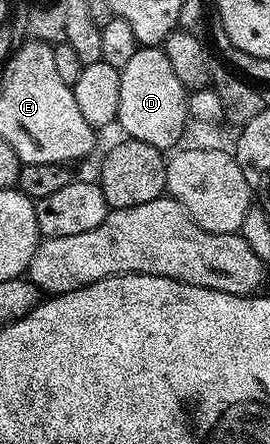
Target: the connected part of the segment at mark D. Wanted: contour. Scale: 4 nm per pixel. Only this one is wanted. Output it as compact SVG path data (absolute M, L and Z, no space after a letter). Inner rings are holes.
M139 46L136 54L132 54L128 66L120 71L122 77L117 123L122 124L126 131L123 133L129 139L148 142L148 146L173 149L184 132L188 89L182 85L180 78L176 78L176 70L172 70L172 62L168 62L165 51L158 46Z

